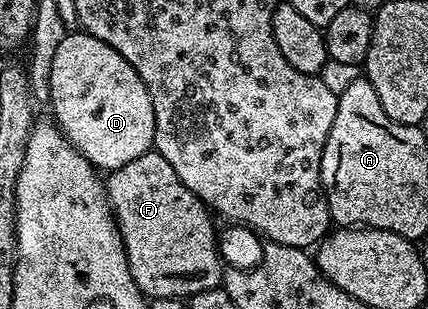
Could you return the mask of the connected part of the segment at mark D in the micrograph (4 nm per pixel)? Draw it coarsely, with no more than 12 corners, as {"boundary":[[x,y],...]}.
{"boundary":[[79,29],[54,54],[51,109],[100,172],[155,146],[137,69]]}

